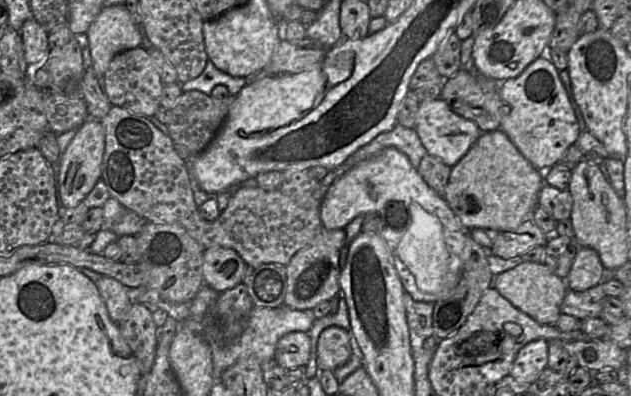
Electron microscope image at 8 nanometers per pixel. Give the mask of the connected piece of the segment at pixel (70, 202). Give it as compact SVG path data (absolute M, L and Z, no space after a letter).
M88 118L67 146L59 165L58 194L61 209L74 208L84 200L101 178L105 134L99 119Z

